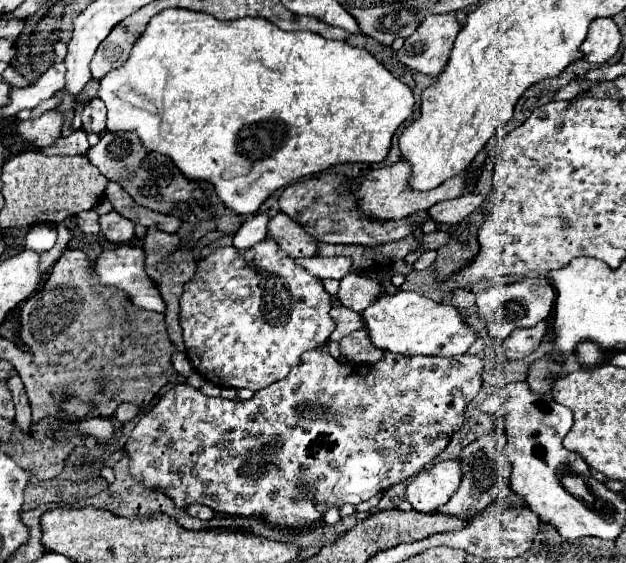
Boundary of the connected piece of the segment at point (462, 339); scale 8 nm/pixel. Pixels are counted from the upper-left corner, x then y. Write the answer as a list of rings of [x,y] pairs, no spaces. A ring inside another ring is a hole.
[[[398,291],[396,295],[380,295],[380,299],[362,311],[366,329],[378,349],[400,355],[440,355],[454,357],[468,351],[476,341],[476,329],[468,325],[458,307],[442,305],[416,291]]]

